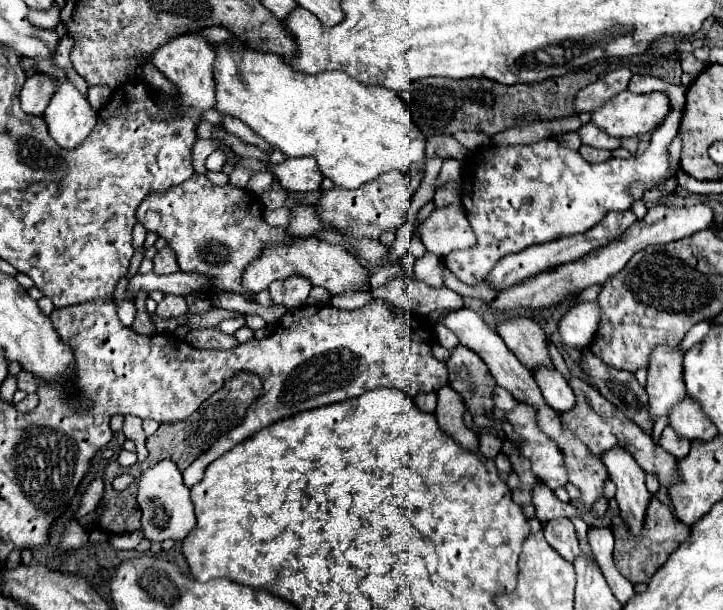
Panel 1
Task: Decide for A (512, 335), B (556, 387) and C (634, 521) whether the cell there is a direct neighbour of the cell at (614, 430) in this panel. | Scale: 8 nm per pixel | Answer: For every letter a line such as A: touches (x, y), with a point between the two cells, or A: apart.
A: touches (549, 354)
B: touches (570, 387)
C: touches (630, 455)

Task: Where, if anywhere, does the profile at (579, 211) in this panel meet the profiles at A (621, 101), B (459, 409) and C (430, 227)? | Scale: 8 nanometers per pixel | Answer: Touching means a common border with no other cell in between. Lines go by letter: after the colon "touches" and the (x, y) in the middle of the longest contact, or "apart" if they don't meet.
A: touches (661, 121)
B: apart
C: touches (471, 230)

